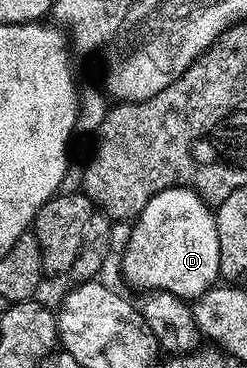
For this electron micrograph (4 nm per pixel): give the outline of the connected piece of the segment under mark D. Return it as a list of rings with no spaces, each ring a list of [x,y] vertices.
[[[176,187],[153,195],[153,199],[145,203],[139,216],[134,218],[132,235],[122,253],[121,262],[123,262],[124,279],[129,284],[136,285],[139,291],[172,293],[174,297],[184,299],[196,299],[205,295],[220,280],[221,243],[217,239],[217,223],[212,206],[192,189]]]

